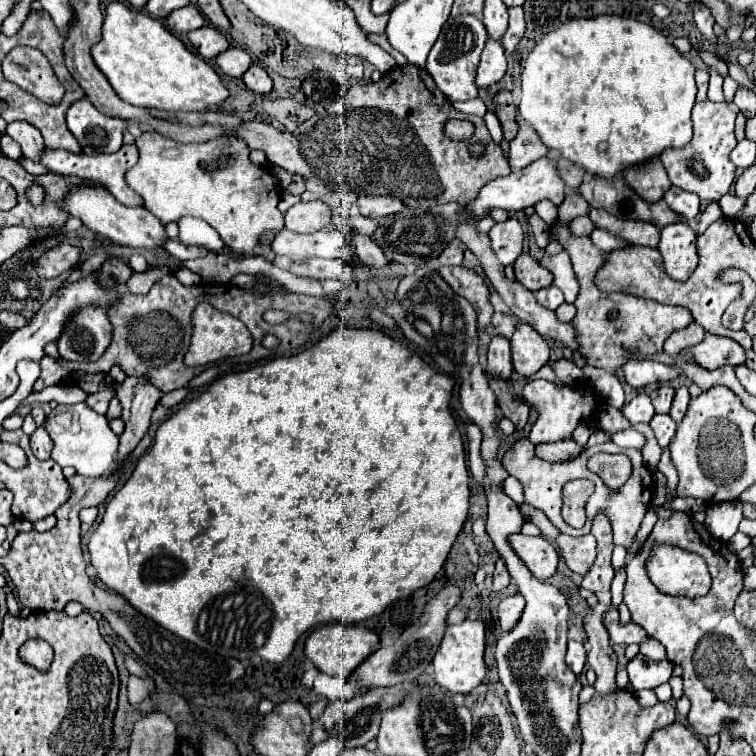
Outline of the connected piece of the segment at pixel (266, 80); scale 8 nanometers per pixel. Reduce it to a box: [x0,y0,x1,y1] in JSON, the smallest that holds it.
[242,64,272,94]

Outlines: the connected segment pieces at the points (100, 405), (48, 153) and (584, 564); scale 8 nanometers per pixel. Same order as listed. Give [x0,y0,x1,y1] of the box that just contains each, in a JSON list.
[[86,386,114,414],[40,144,144,206],[556,538,596,576]]

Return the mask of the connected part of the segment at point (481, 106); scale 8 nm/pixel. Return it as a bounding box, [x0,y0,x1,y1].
[450,98,488,116]

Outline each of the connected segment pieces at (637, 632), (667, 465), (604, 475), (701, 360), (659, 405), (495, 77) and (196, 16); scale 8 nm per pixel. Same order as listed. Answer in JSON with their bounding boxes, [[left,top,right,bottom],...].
[[604,608,648,644],[656,450,678,494],[588,454,632,492],[682,334,746,370],[650,386,674,414],[476,40,506,88],[166,4,204,32]]

